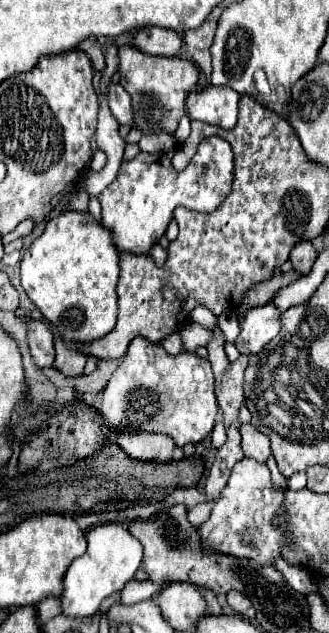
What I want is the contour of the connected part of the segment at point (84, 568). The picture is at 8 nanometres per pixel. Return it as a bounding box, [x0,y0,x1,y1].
[59,523,141,617]

